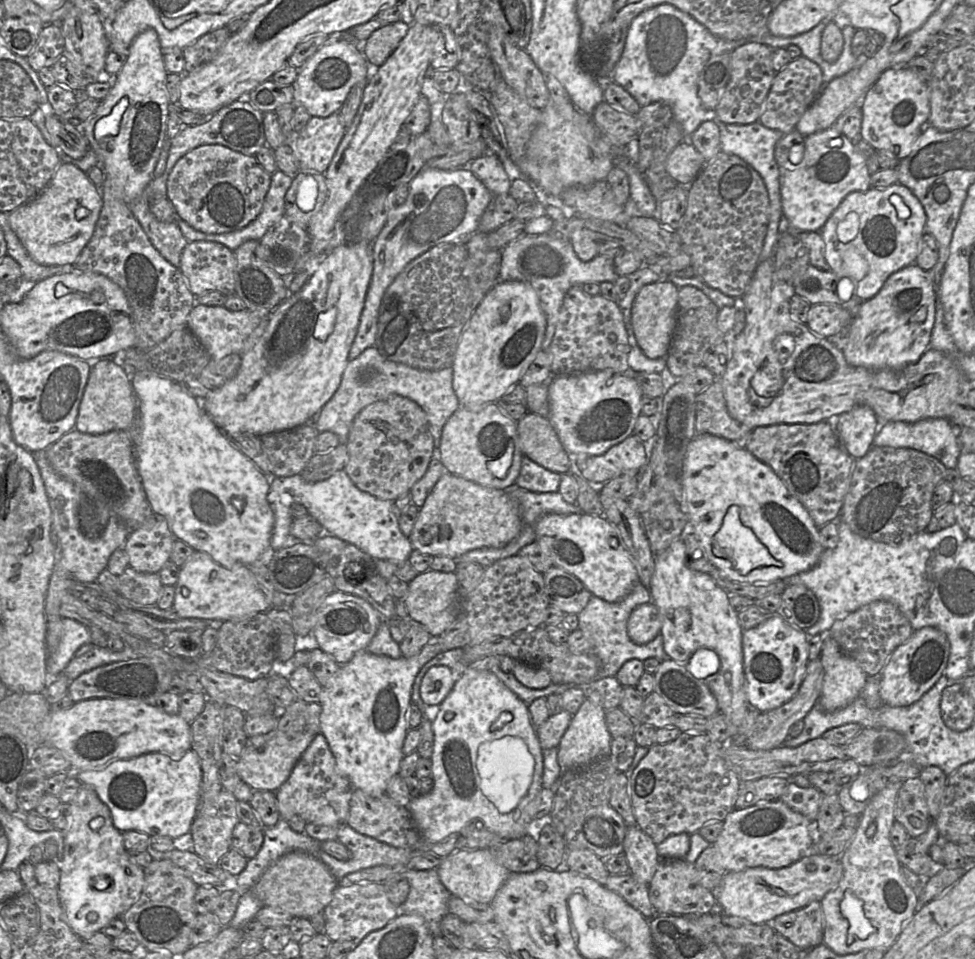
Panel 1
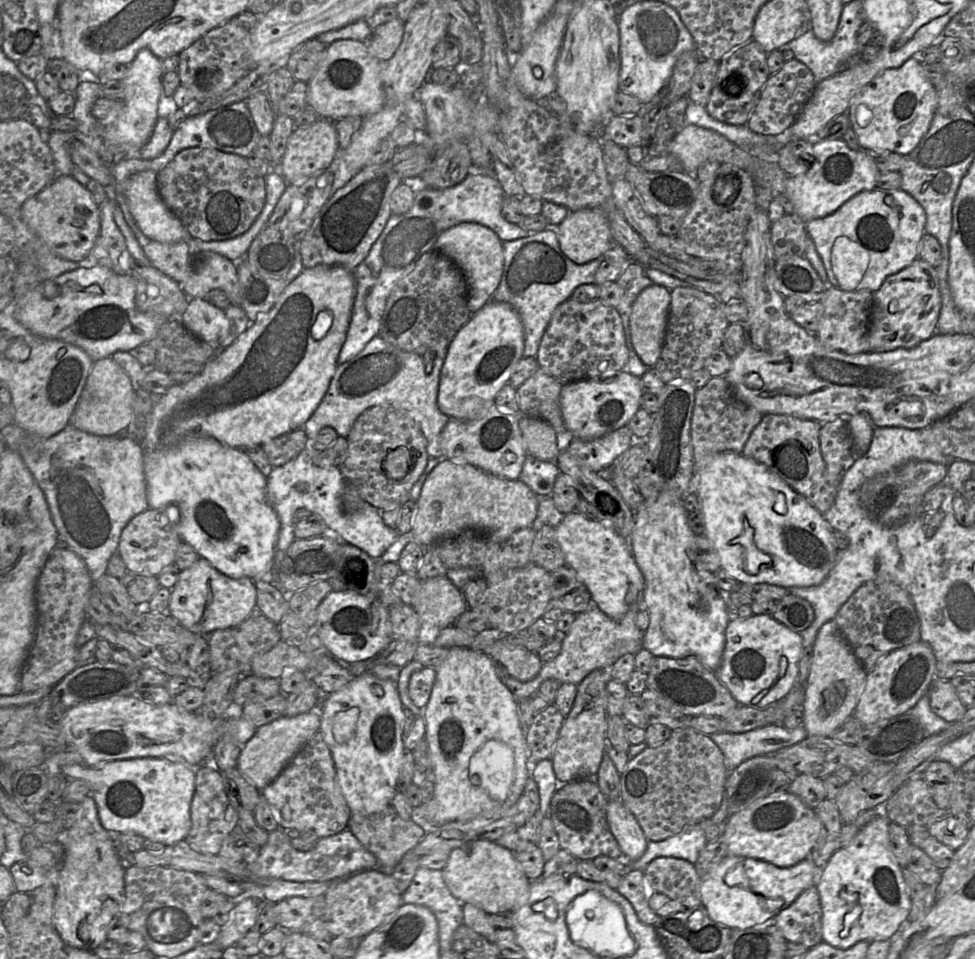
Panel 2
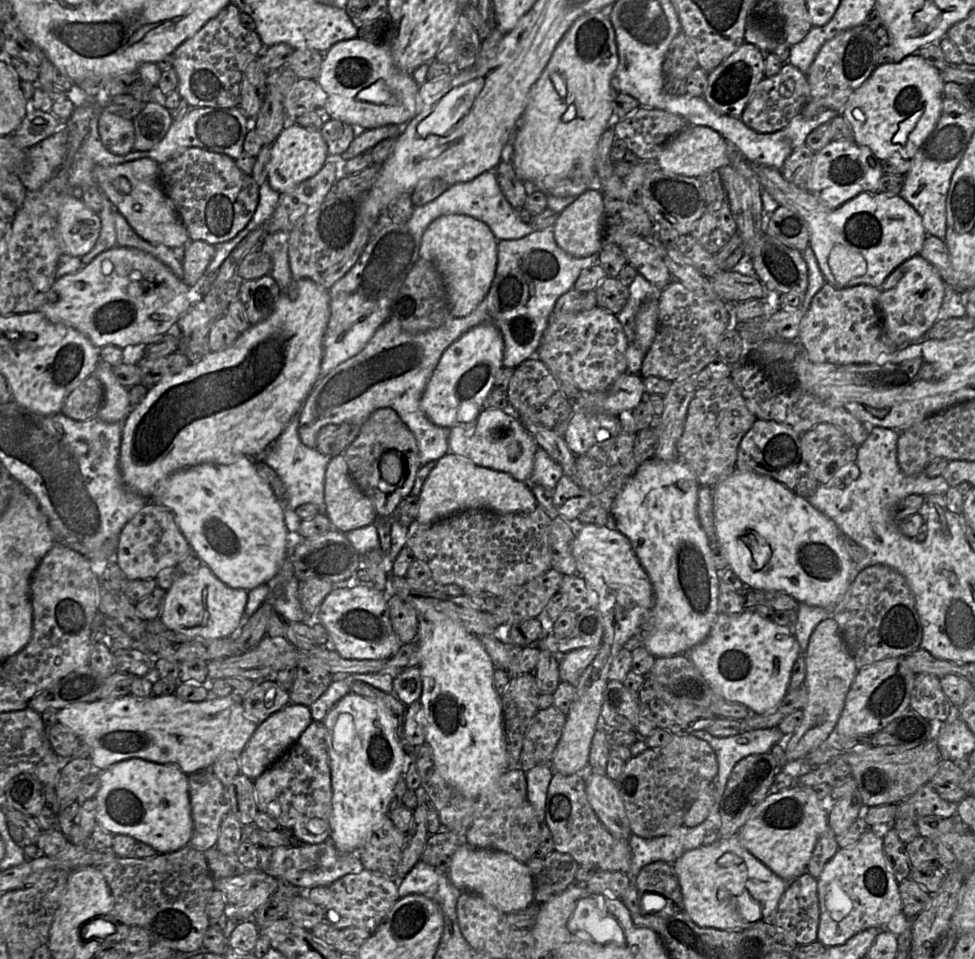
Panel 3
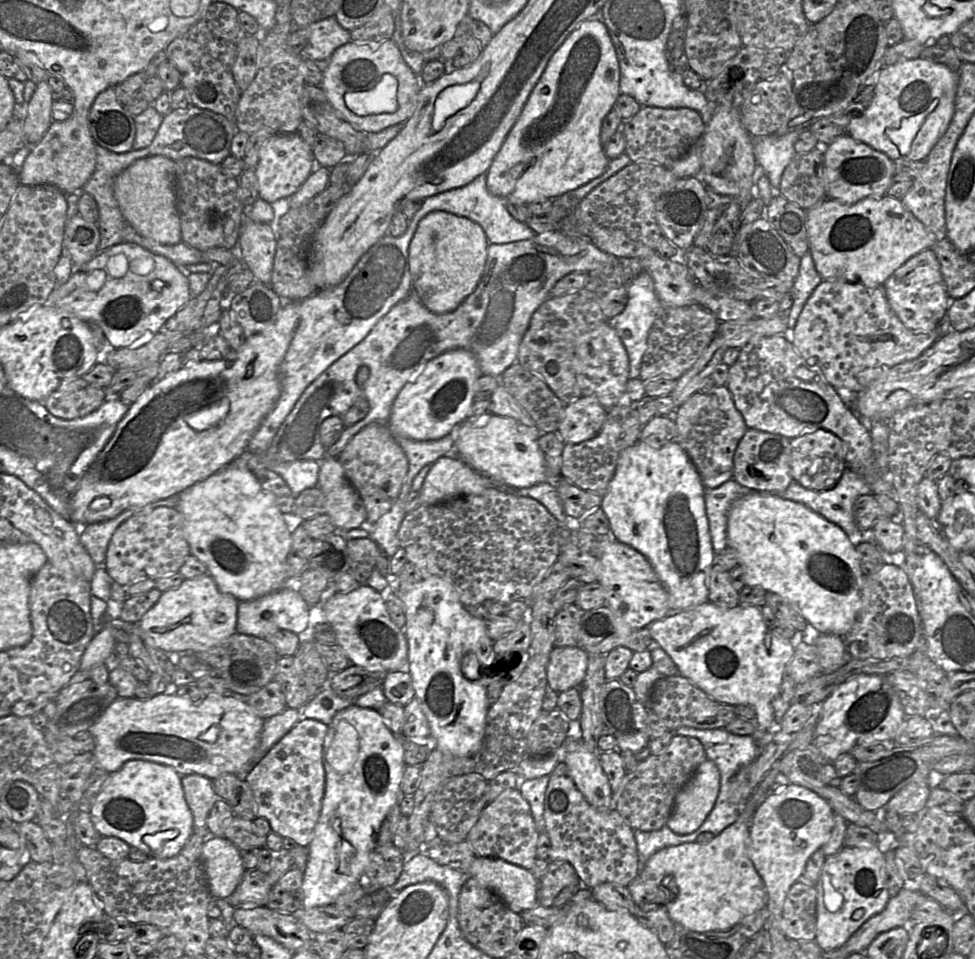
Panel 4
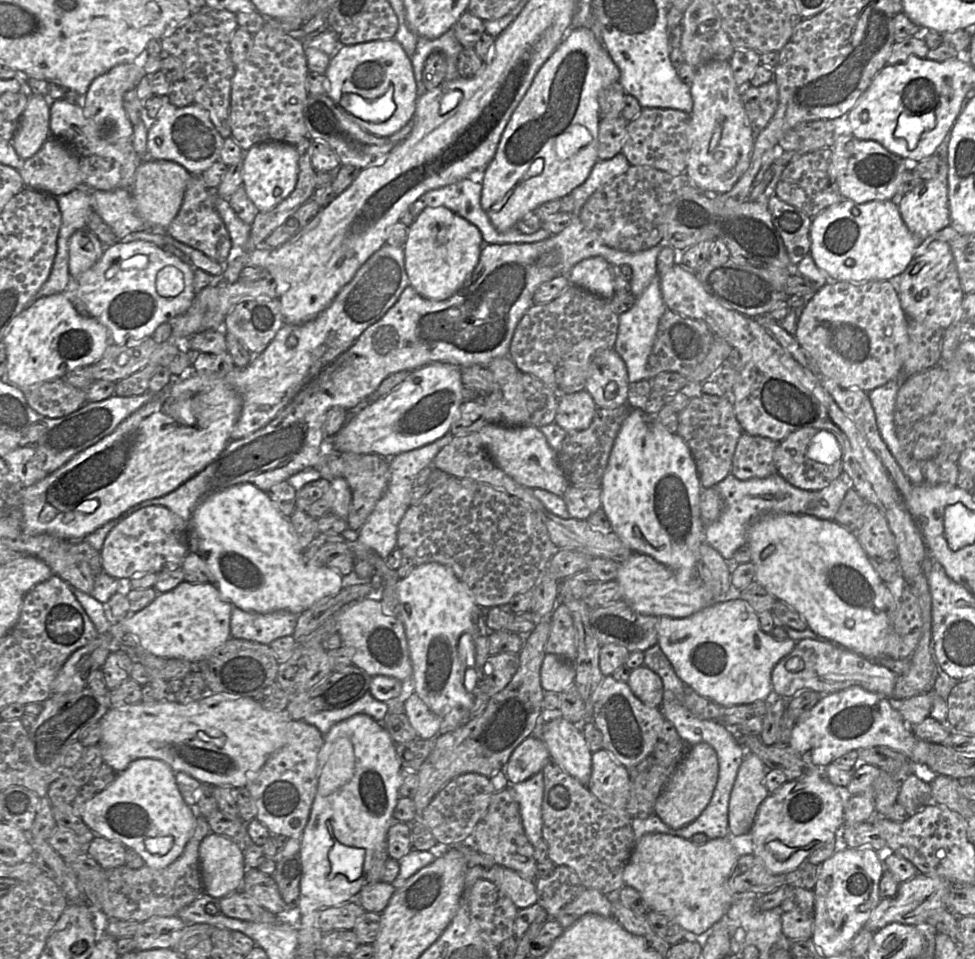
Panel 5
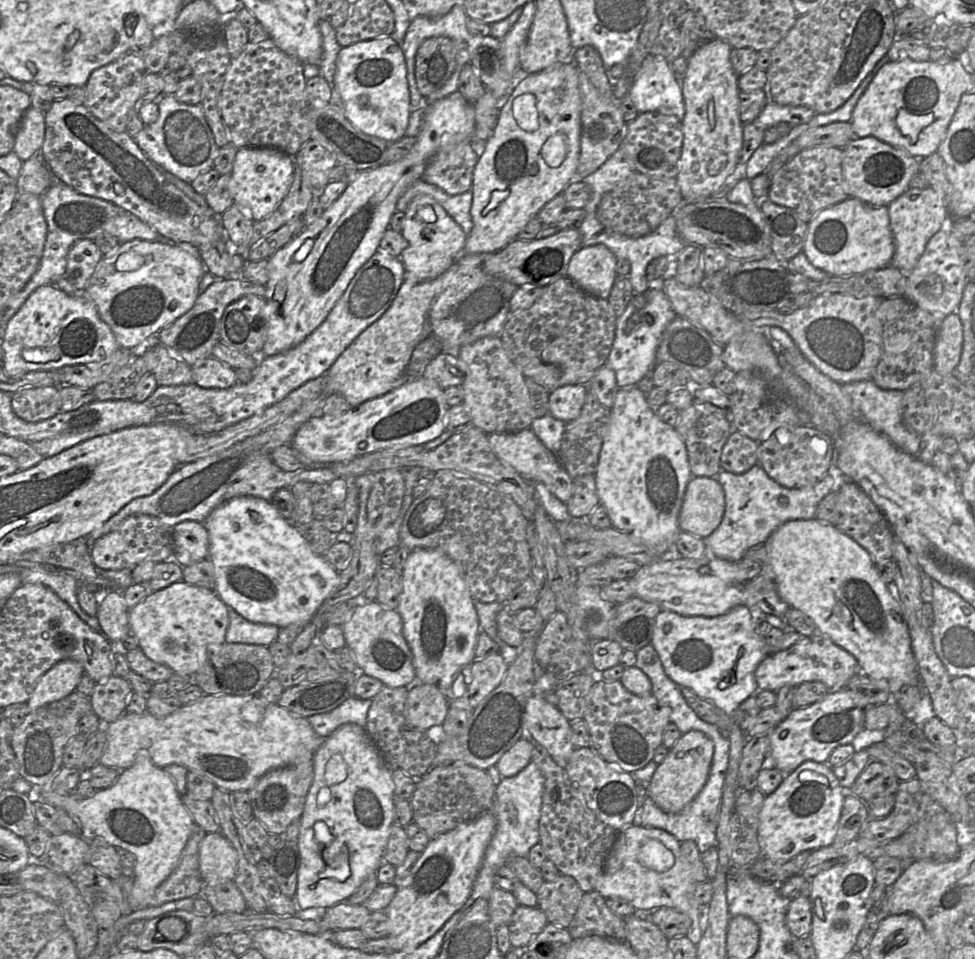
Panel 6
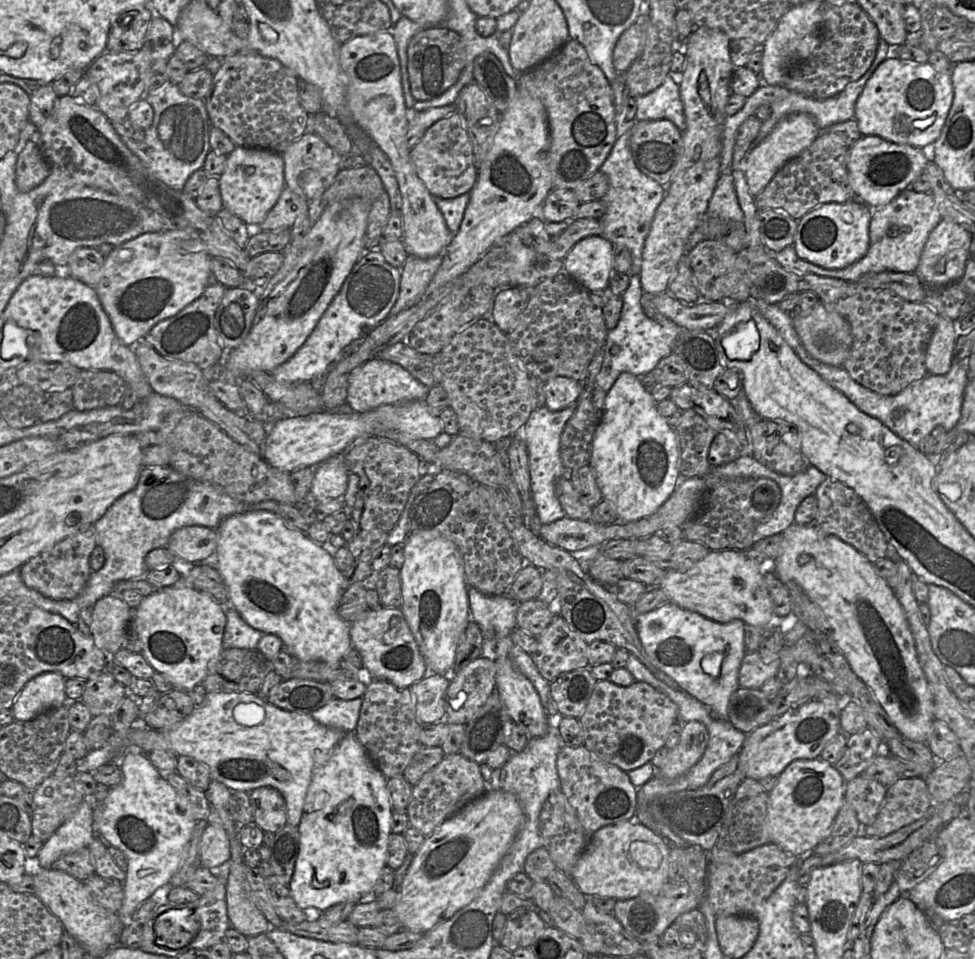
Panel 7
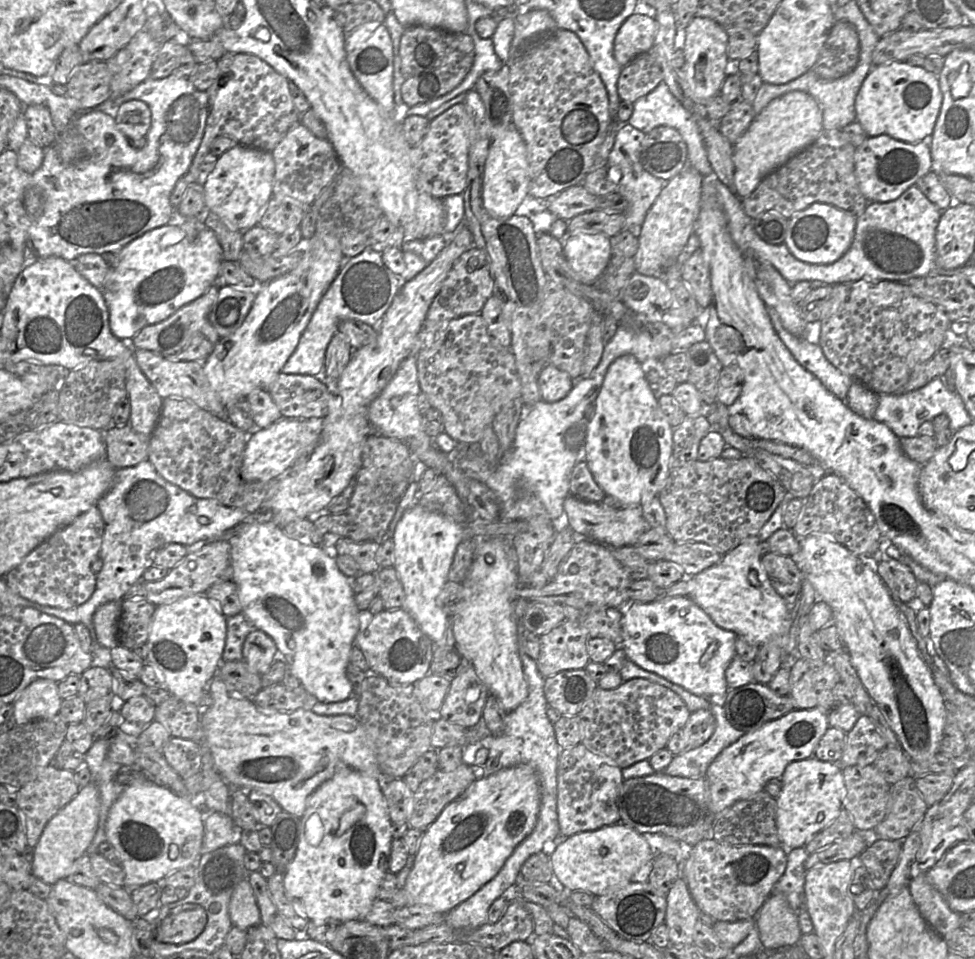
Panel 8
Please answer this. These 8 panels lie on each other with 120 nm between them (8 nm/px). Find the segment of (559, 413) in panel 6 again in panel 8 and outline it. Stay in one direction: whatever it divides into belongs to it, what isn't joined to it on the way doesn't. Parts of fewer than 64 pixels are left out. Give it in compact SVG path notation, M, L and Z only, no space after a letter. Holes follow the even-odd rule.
M546 364L537 375L541 398L547 402L557 402L565 398L574 385L570 375L552 364Z

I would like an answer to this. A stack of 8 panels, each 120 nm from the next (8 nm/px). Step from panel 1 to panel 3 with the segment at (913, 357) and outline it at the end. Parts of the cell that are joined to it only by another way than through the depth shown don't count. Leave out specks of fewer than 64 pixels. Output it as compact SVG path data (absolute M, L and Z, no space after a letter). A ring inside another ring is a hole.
M920 254L915 255L896 267L880 286L879 306L883 332L896 348L918 342L939 320L945 283L932 264Z

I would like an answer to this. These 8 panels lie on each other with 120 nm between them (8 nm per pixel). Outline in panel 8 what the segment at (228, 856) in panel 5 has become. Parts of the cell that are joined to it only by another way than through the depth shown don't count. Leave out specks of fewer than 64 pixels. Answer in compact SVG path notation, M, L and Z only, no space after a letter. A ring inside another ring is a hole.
M210 812L204 817L204 835L202 841L202 853L212 852L216 849L224 847L226 845L234 844L238 842L237 835L239 833L239 843L240 843L240 832L242 830L234 823L230 815Z

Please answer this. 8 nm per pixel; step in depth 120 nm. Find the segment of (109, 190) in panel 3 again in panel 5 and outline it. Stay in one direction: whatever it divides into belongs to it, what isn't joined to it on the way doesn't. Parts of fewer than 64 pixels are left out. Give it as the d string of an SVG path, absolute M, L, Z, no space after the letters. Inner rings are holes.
M168 160L142 162L137 168L132 195L141 218L152 229L165 231L178 215L191 174L178 163Z

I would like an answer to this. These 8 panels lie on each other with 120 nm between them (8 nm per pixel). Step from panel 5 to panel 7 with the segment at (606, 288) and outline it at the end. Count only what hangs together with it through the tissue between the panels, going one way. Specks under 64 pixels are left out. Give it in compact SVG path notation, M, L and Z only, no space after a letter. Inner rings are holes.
M590 236L568 252L563 271L586 290L601 294L609 285L613 261L613 244L602 236Z

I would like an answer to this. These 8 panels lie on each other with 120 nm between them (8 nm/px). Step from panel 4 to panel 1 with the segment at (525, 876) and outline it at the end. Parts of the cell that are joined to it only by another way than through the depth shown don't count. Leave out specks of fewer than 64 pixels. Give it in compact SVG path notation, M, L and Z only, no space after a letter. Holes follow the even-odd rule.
M489 848L477 850L459 850L441 858L436 868L444 887L451 895L466 901L490 904L500 887L510 875L510 871L502 866Z

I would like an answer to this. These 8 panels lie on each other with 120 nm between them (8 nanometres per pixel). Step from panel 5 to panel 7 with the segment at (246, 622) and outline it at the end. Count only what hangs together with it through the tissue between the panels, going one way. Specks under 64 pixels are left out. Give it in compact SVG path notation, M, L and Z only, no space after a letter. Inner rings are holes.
M227 606L225 615L227 620L223 635L223 649L256 649L265 633L251 627L231 606Z

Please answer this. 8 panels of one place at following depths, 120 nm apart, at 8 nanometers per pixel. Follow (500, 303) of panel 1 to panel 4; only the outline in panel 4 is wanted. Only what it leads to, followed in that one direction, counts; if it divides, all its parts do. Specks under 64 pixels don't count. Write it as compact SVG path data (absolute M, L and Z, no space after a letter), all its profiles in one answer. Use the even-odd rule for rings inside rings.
M453 349L430 360L422 370L397 395L387 424L396 437L405 437L416 441L440 439L454 431L463 423L474 402L475 385L481 376L475 357L468 351Z

